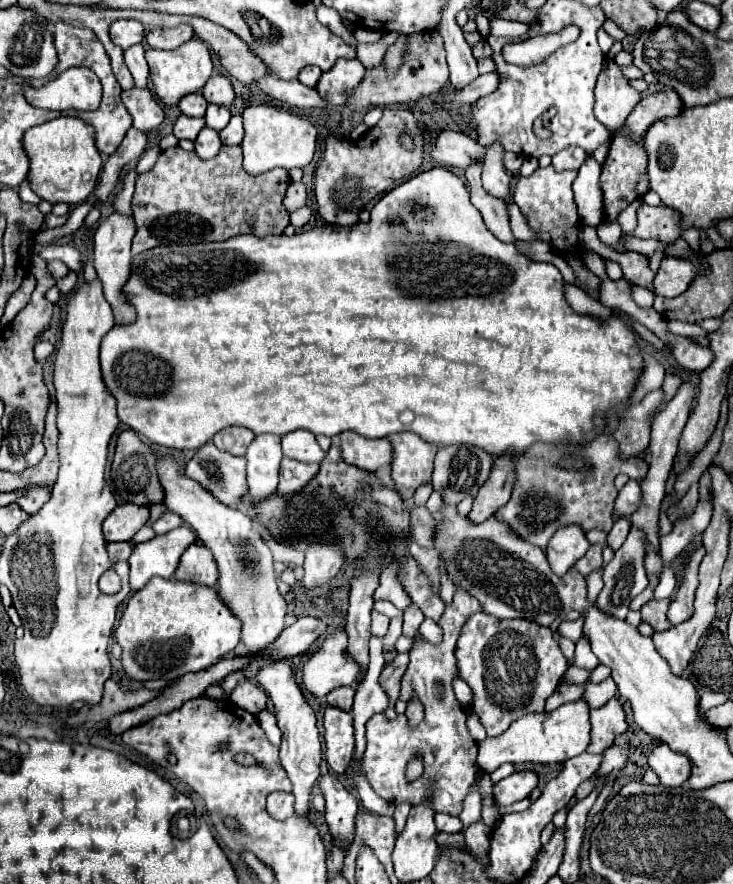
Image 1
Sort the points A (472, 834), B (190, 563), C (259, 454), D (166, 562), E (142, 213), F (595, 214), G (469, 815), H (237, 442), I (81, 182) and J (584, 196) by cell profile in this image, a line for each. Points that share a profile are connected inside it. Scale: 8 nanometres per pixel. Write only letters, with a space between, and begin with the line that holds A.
A
B
C
D
E
F J
G
H
I

